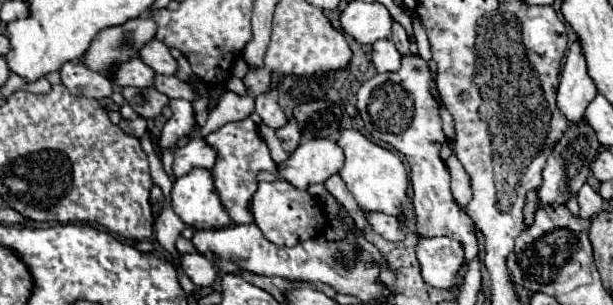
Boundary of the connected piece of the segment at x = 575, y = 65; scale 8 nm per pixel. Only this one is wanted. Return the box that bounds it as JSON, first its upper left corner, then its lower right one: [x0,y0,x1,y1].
[557,41,597,123]

